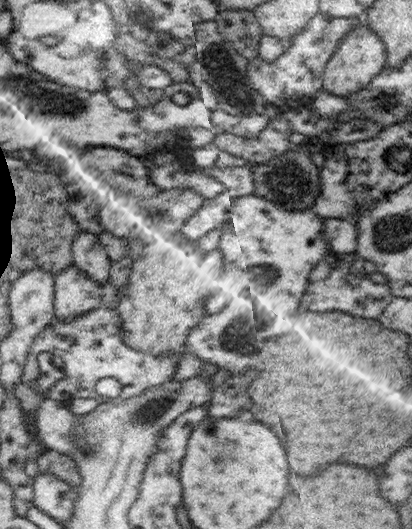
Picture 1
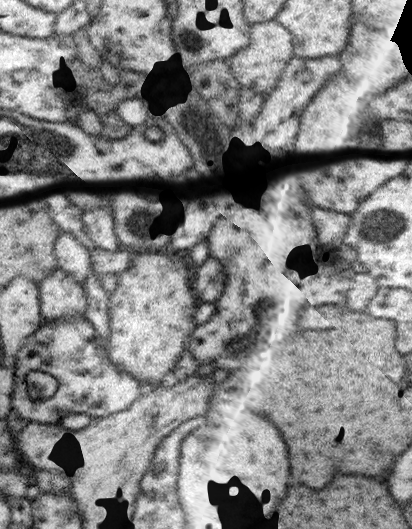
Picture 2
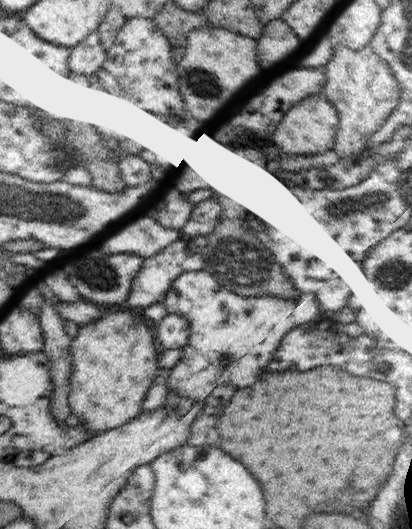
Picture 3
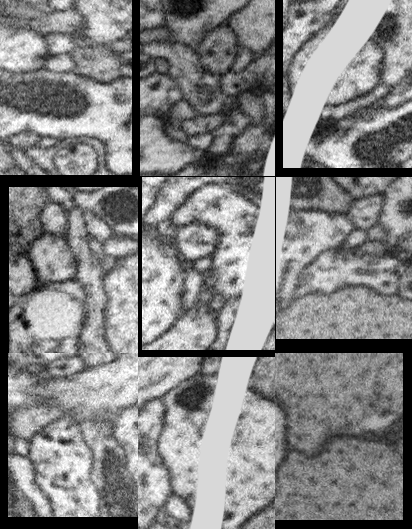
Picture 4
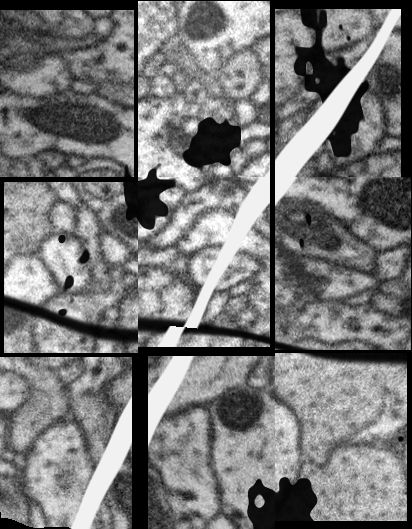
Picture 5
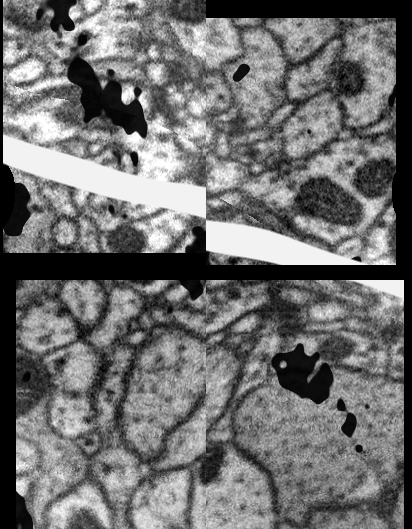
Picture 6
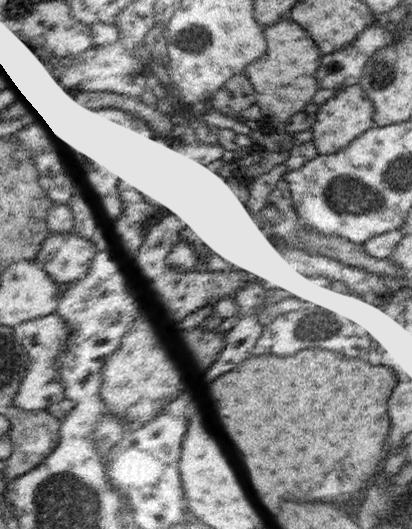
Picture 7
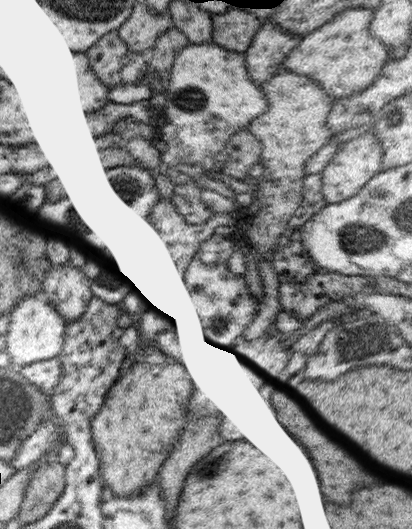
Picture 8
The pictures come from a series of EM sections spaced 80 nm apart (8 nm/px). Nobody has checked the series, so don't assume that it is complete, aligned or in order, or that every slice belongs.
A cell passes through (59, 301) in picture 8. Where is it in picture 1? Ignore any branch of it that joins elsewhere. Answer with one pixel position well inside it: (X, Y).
(75, 294)

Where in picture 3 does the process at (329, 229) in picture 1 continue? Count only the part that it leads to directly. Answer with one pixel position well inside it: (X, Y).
(333, 293)

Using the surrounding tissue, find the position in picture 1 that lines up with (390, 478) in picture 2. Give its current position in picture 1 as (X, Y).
(385, 467)

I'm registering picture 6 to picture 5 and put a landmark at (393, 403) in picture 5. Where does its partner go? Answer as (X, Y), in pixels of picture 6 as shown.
(377, 468)

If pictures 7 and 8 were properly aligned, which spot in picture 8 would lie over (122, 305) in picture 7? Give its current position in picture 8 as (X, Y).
(108, 355)

